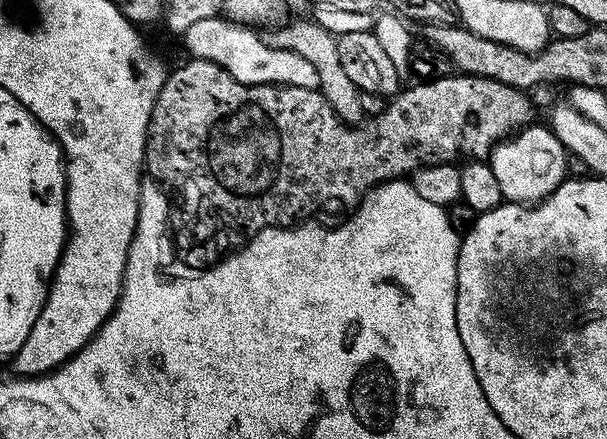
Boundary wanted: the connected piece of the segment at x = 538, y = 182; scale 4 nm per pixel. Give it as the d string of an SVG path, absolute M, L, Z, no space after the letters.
M539 122L501 140L492 150L490 165L505 201L535 205L544 200L569 175L569 153L548 126Z

